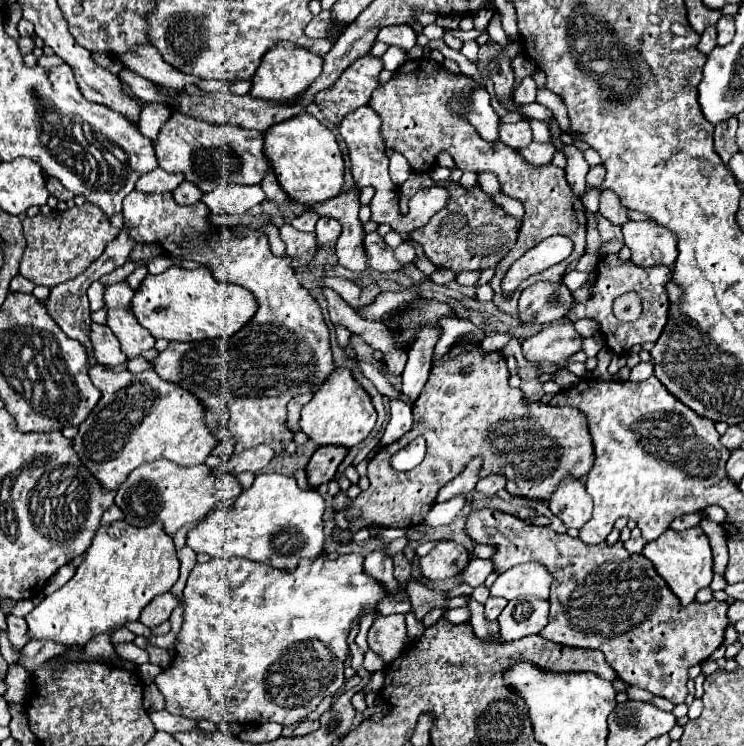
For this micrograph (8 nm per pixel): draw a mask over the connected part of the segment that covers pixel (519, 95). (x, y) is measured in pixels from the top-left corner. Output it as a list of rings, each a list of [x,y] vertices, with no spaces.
[[[526,77],[514,93],[514,103],[528,105],[528,103],[534,103],[534,101],[536,101],[536,83],[534,83],[532,77]]]

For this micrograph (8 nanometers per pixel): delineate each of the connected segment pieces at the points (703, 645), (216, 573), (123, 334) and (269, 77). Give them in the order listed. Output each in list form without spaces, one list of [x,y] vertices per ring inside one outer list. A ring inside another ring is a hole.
[[[476,509],[466,517],[464,533],[480,543],[490,545],[496,553],[490,557],[494,563],[494,573],[504,573],[516,563],[522,561],[540,561],[554,575],[552,591],[550,591],[550,615],[548,625],[540,631],[544,639],[552,643],[568,645],[568,647],[584,647],[598,649],[606,655],[610,667],[618,673],[618,677],[626,685],[634,685],[640,689],[648,689],[658,697],[666,697],[674,705],[684,703],[688,689],[688,669],[704,663],[724,641],[724,631],[728,627],[726,609],[728,603],[708,601],[708,603],[690,603],[688,607],[680,607],[676,595],[668,589],[668,585],[660,579],[654,565],[644,555],[632,555],[624,549],[622,541],[614,545],[598,543],[586,545],[580,537],[558,535],[550,527],[532,527],[516,515],[502,513],[496,509]]]
[[[356,553],[340,555],[334,561],[326,559],[326,557],[300,559],[300,565],[294,573],[274,569],[266,563],[254,563],[250,559],[230,559],[224,571],[222,571],[222,561],[218,561],[218,559],[210,559],[208,563],[194,565],[194,569],[188,575],[188,583],[184,587],[184,623],[182,623],[182,629],[176,639],[176,657],[174,657],[172,665],[168,669],[164,669],[154,679],[154,683],[166,697],[166,711],[172,715],[182,715],[182,717],[190,717],[190,719],[208,719],[214,723],[228,723],[228,721],[268,723],[268,721],[274,721],[280,725],[294,725],[294,723],[304,721],[308,717],[308,713],[312,713],[324,697],[334,695],[342,687],[344,659],[348,655],[348,633],[350,633],[352,625],[358,623],[362,613],[366,613],[366,611],[376,613],[376,603],[382,597],[384,597],[382,585],[376,583],[374,579],[370,579],[368,575],[364,575],[362,555],[356,555]]]
[[[120,281],[120,283],[112,283],[106,285],[104,289],[104,301],[108,307],[108,321],[106,325],[114,331],[114,335],[118,337],[122,351],[128,357],[136,357],[146,349],[154,347],[154,337],[150,335],[148,329],[144,329],[134,313],[130,311],[130,301],[134,297],[134,291],[130,289],[128,281]]]
[[[282,41],[278,45],[270,47],[270,51],[266,51],[266,55],[262,57],[258,71],[252,77],[250,95],[256,99],[266,99],[266,101],[290,101],[290,99],[298,97],[320,73],[322,73],[320,55],[316,55],[310,49],[304,49],[296,43]]]

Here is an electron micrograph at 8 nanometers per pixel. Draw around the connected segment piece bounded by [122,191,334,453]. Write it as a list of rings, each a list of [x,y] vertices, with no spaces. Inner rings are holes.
[[[132,191],[124,199],[124,227],[130,229],[130,239],[138,243],[158,243],[162,245],[164,253],[170,257],[184,257],[200,263],[202,267],[208,267],[214,271],[216,279],[236,283],[246,287],[254,293],[258,299],[260,311],[256,311],[254,319],[240,329],[236,335],[228,339],[206,339],[196,343],[178,343],[170,341],[170,347],[162,353],[158,353],[150,365],[152,369],[166,381],[172,381],[184,389],[188,389],[192,395],[196,395],[208,409],[206,421],[214,427],[218,427],[218,421],[222,419],[222,411],[228,409],[230,417],[226,423],[226,429],[236,437],[234,453],[240,453],[248,447],[256,447],[260,443],[270,445],[274,451],[282,451],[284,443],[292,441],[292,433],[286,429],[286,405],[288,401],[306,391],[318,391],[320,385],[326,381],[326,377],[334,371],[332,351],[330,351],[330,337],[328,327],[322,319],[318,303],[310,297],[310,293],[300,285],[300,281],[294,275],[294,269],[290,267],[292,259],[282,259],[272,255],[266,235],[248,231],[246,235],[238,235],[227,227],[215,227],[208,219],[208,207],[204,203],[180,207],[172,193],[142,193]]]

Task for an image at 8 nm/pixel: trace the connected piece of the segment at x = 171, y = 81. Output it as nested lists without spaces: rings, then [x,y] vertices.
[[[146,45],[146,47],[134,47],[134,51],[130,51],[130,55],[118,55],[118,59],[122,61],[122,65],[126,69],[130,69],[132,73],[148,79],[148,81],[154,81],[154,83],[160,83],[164,87],[170,87],[170,89],[178,89],[182,91],[184,85],[188,83],[196,83],[198,79],[192,77],[192,75],[184,75],[180,73],[178,69],[170,67],[162,57],[160,53],[156,51],[156,47],[152,45]]]

